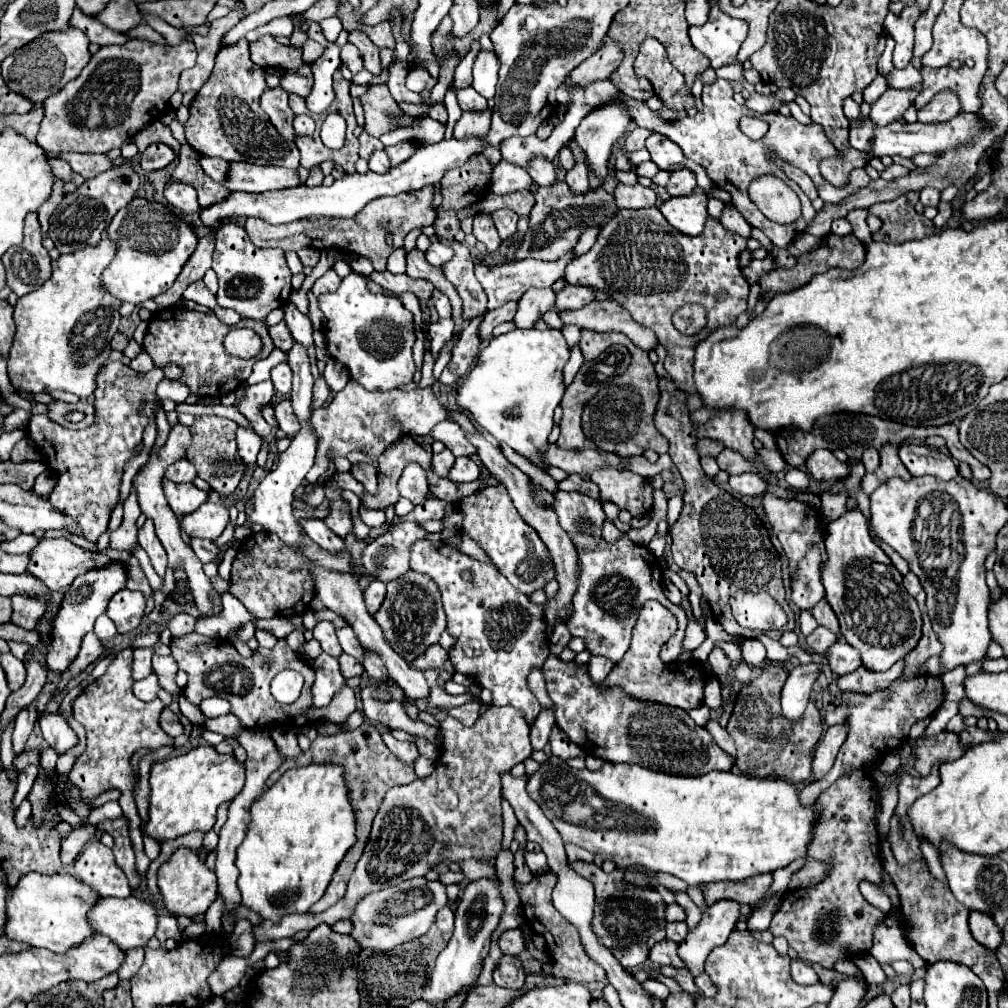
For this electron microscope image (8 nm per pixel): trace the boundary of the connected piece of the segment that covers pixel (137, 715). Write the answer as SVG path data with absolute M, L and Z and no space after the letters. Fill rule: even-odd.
M120 651L110 661L106 673L96 679L92 685L88 685L78 699L74 701L74 719L86 729L86 751L82 757L76 759L70 781L80 789L82 801L90 803L96 795L118 789L122 799L132 793L134 789L134 771L130 765L130 757L138 749L160 749L160 747L172 747L174 739L162 731L158 725L158 717L164 709L164 703L160 699L154 699L150 703L144 703L132 695L132 651ZM138 733L142 739L138 739Z

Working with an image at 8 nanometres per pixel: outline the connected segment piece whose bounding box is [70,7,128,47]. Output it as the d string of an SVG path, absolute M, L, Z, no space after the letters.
M78 7L74 9L70 23L72 23L72 27L84 31L86 37L90 39L90 43L96 43L96 45L102 45L102 47L104 45L124 45L128 41L128 37L124 33L116 33L116 31L108 29L96 17L82 13Z

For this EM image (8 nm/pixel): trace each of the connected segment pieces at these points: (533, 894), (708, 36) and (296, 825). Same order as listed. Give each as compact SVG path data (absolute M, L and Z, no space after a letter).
M548 871L548 873L540 873L536 875L530 883L526 885L518 885L514 883L518 895L520 895L520 901L522 901L522 915L524 915L524 921L530 925L530 929L538 935L544 937L546 941L546 951L548 955L552 957L552 975L554 977L562 977L562 979L568 979L568 981L580 981L580 983L592 983L592 981L604 981L606 979L606 973L604 969L594 963L584 945L582 945L582 939L578 935L578 929L558 915L558 911L554 909L552 905L552 889L556 885L556 873Z
M712 3L710 17L700 27L690 27L688 35L692 45L710 59L710 67L718 69L736 61L742 39L746 37L748 27L742 19L732 19L718 11Z
M310 763L306 767L292 767L292 769L288 769L250 807L248 833L246 833L246 839L242 841L242 845L238 847L238 857L236 857L236 867L240 869L238 889L242 893L242 905L246 905L248 909L256 911L262 919L272 919L272 921L280 921L280 917L290 915L290 913L306 913L324 895L324 891L326 891L326 887L328 887L328 883L330 883L336 867L340 865L340 861L344 859L344 855L348 853L348 849L356 843L354 831L356 831L356 817L354 817L354 809L352 809L350 799L348 799L348 785L346 785L346 777L344 777L344 767L342 765L336 765L336 763Z

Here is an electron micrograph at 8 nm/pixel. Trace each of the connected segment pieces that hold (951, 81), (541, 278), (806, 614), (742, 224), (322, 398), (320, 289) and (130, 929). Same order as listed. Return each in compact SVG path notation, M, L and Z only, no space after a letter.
M922 67L922 91L914 99L914 107L922 109L936 93L942 89L952 89L958 93L961 109L964 112L977 113L980 110L980 99L978 99L978 75L976 69L972 67L940 67L940 69L930 69Z
M574 249L550 263L540 263L538 259L522 259L522 261L510 261L504 265L496 265L496 267L486 267L486 265L476 265L476 277L482 283L486 295L488 295L488 309L496 309L500 305L504 305L506 301L518 301L530 287L552 287L558 279L564 279L564 269L566 265L576 257Z
M802 611L799 617L799 626L803 635L810 635L810 633L818 627L818 623L816 623L816 619L812 617L810 611Z
M728 207L728 211L722 211L722 215L732 215L732 217L724 217L720 221L728 233L736 233L736 235L742 235L744 239L750 239L752 227L746 223L746 219L736 209Z
M318 377L316 383L314 383L314 397L312 397L314 401L312 401L312 407L314 407L314 409L320 409L320 407L326 403L328 395L330 395L330 389L328 389L324 377Z
M328 269L316 283L314 283L314 287L312 287L312 293L316 295L316 297L320 297L320 295L324 295L324 293L332 293L332 291L336 291L338 287L340 287L340 277L336 275L336 271L334 269Z
M130 895L126 899L116 899L116 897L100 899L98 907L94 907L92 913L88 913L88 919L96 933L108 935L112 941L120 943L120 947L124 947L124 949L146 947L146 943L156 935L156 929L158 929L156 907L150 901L138 899L134 895Z

